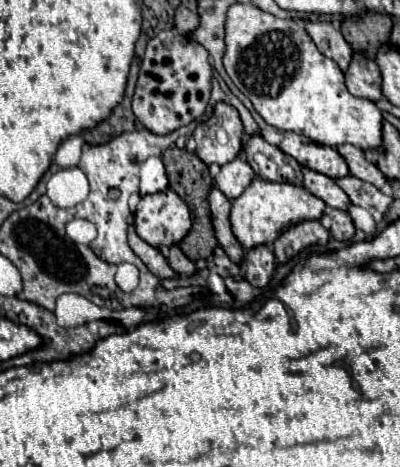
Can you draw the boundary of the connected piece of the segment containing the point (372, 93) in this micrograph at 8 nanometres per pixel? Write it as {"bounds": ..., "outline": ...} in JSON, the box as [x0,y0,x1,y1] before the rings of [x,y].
{"bounds":[345,53,383,101],"outline":[[[353,53],[349,69],[345,71],[345,85],[355,97],[363,97],[369,101],[377,101],[383,97],[377,63],[373,59],[363,57],[361,53]]]}

